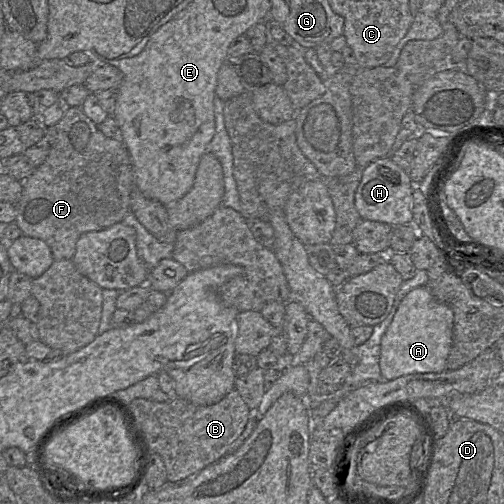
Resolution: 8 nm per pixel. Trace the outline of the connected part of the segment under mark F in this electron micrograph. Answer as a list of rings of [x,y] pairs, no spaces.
[[[65,107],[63,117],[45,128],[50,151],[45,161],[22,182],[20,199],[15,203],[15,223],[25,236],[39,238],[50,247],[54,260],[71,260],[79,236],[88,231],[100,231],[122,222],[130,211],[130,193],[134,172],[130,154],[122,140],[106,137],[86,116],[81,107]]]

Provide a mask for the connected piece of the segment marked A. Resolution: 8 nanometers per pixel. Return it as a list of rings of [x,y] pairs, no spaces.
[[[428,287],[412,289],[401,301],[394,319],[381,340],[380,371],[382,379],[393,380],[409,374],[440,373],[446,370],[446,363],[453,344],[452,309],[437,300]]]

